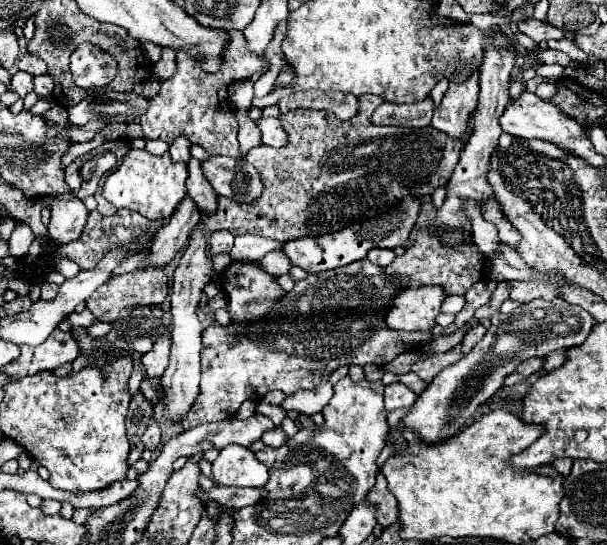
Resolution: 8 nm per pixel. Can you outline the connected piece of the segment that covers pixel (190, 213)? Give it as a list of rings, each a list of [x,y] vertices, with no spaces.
[[[187,195],[177,205],[177,209],[173,211],[169,223],[165,223],[155,233],[155,239],[153,239],[153,245],[151,245],[151,257],[149,257],[145,267],[151,267],[151,265],[167,267],[167,265],[171,265],[173,257],[187,243],[189,233],[197,227],[199,219],[201,219],[201,213],[197,211],[195,201]]]

